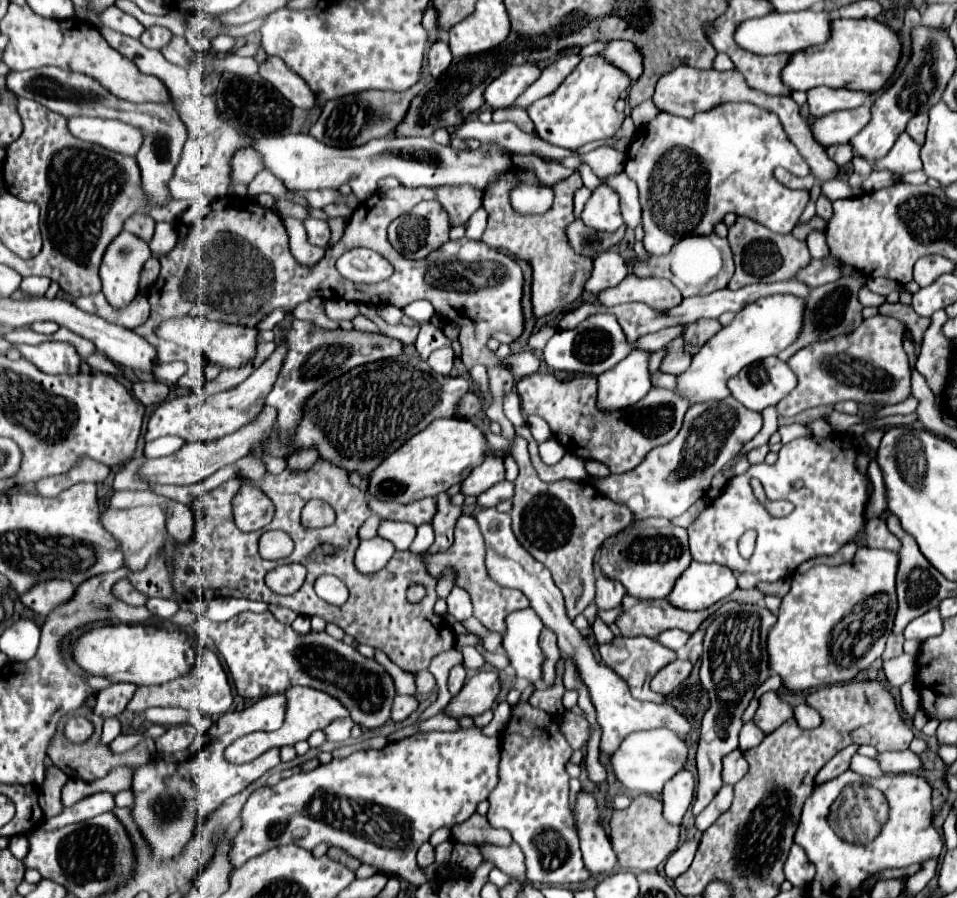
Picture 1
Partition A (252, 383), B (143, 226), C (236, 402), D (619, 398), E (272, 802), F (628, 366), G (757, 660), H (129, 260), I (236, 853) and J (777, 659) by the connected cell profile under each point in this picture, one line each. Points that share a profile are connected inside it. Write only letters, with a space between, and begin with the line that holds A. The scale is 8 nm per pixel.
A C
B
D F
E I
G
H
J

